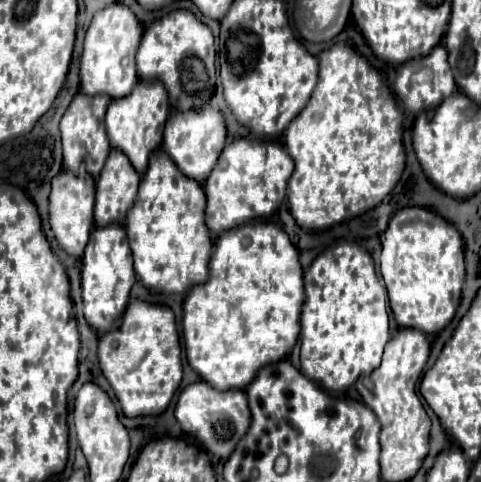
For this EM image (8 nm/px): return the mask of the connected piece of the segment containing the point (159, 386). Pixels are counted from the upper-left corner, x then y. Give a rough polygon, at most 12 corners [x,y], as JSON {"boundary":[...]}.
{"boundary":[[130,300],[98,340],[126,416],[160,414],[182,380],[174,312]]}

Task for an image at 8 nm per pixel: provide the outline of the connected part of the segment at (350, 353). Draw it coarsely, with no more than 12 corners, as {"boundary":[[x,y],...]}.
{"boundary":[[338,240],[304,272],[300,368],[330,394],[390,340],[372,256]]}

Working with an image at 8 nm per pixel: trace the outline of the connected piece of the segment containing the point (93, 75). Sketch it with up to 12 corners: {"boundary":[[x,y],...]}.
{"boundary":[[122,2],[84,38],[80,90],[112,98],[138,82],[142,24]]}

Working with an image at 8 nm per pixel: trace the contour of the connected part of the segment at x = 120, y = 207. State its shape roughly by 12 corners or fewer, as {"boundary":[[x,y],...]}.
{"boundary":[[112,148],[96,178],[96,226],[124,224],[140,176]]}

